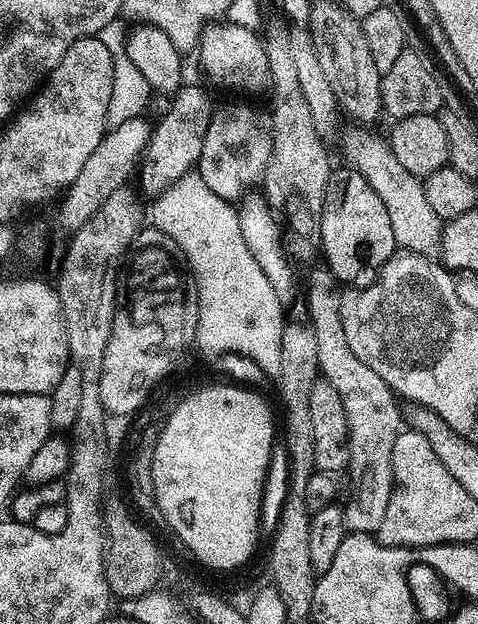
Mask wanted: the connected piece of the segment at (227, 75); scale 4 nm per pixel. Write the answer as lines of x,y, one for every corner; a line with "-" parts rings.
232,22
208,23
200,34
198,54
208,78
223,88
233,88
245,94
264,95
271,87
271,73
262,39
250,27

